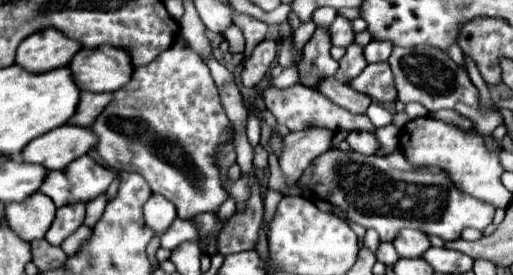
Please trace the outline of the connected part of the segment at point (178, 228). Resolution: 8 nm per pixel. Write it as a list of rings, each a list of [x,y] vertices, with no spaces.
[[[177,217],[163,235],[163,248],[172,251],[186,240],[198,240],[196,232],[198,230],[192,220],[183,220]]]

